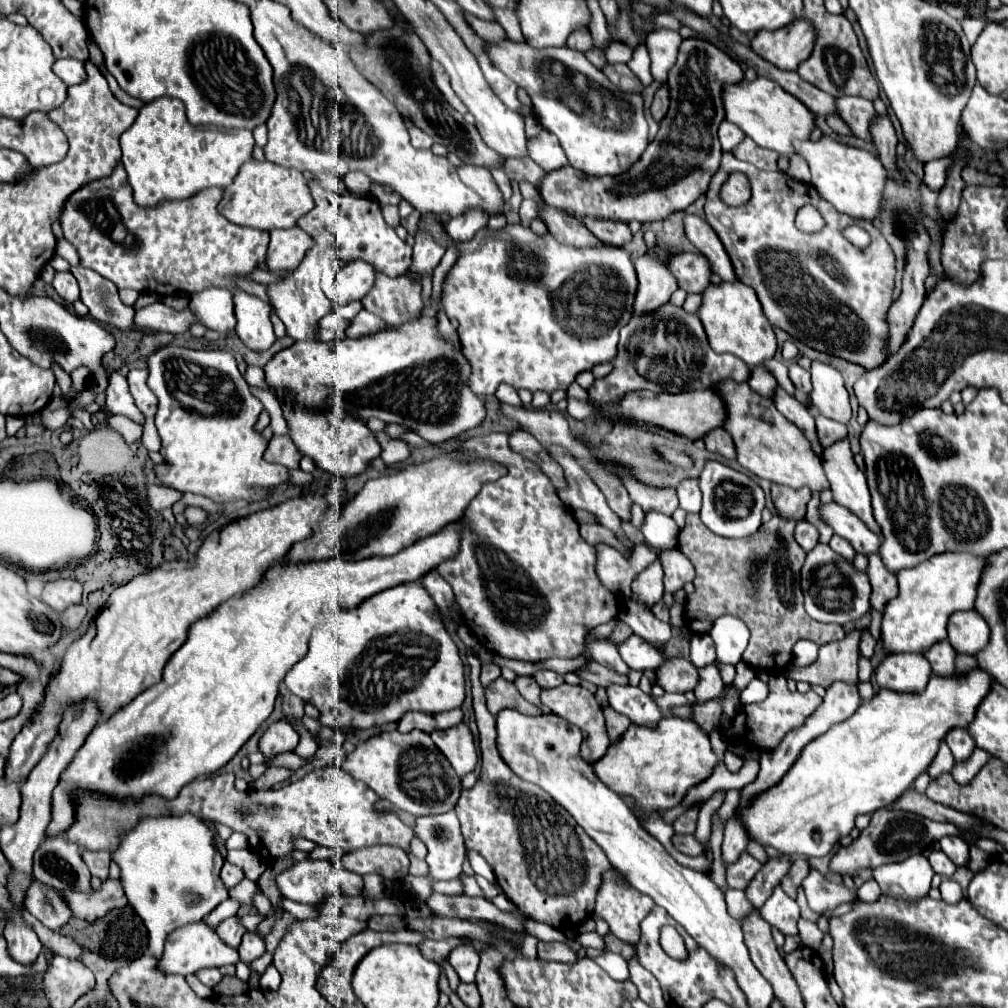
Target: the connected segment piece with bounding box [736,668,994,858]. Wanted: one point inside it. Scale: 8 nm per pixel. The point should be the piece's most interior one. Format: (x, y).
(864, 763)

